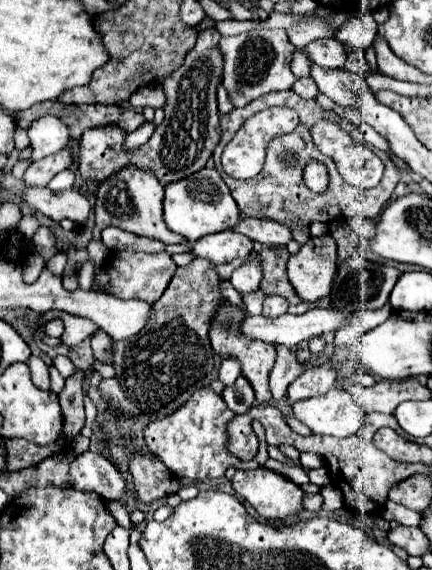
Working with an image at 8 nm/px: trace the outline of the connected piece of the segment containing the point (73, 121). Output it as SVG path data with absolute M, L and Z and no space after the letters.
M40 102L34 104L32 108L18 112L16 116L16 124L22 128L28 128L30 122L34 122L40 116L58 116L62 122L68 124L70 128L70 136L74 140L80 140L84 128L94 128L94 126L106 126L106 124L120 124L122 128L126 128L126 132L134 132L138 126L142 126L146 122L146 118L128 108L128 106L118 106L118 104L62 104L62 102Z

